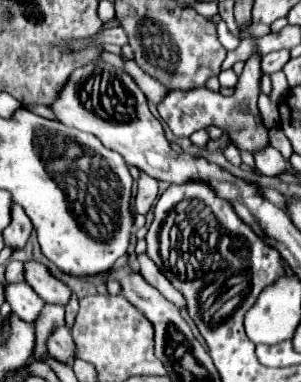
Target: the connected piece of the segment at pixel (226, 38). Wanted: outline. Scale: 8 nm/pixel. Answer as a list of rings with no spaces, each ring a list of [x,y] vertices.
[[[220,21],[218,23],[218,37],[220,37],[220,43],[226,47],[226,51],[232,51],[232,49],[236,49],[238,47],[238,37],[234,37],[230,31],[228,31],[228,27],[226,27],[226,23],[224,21]]]

